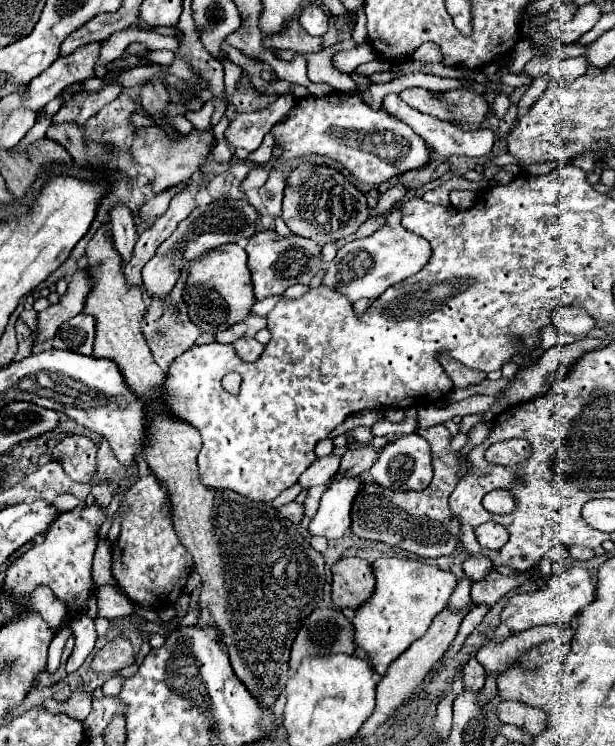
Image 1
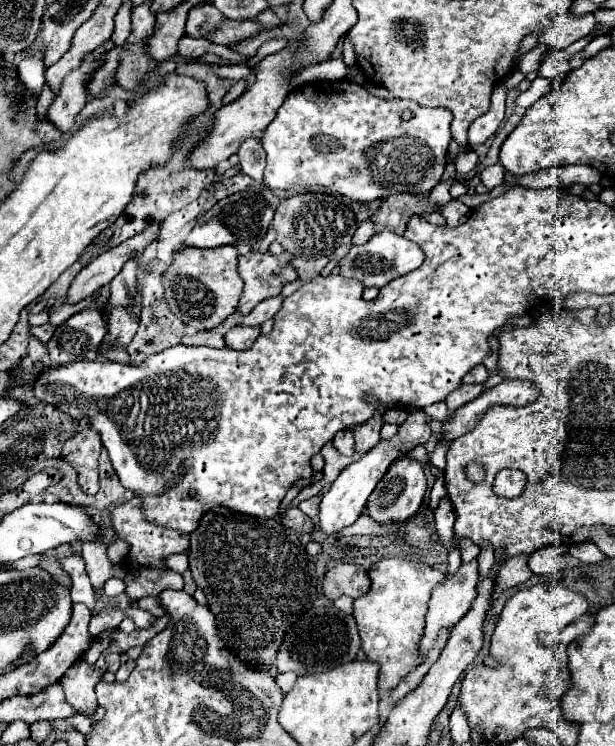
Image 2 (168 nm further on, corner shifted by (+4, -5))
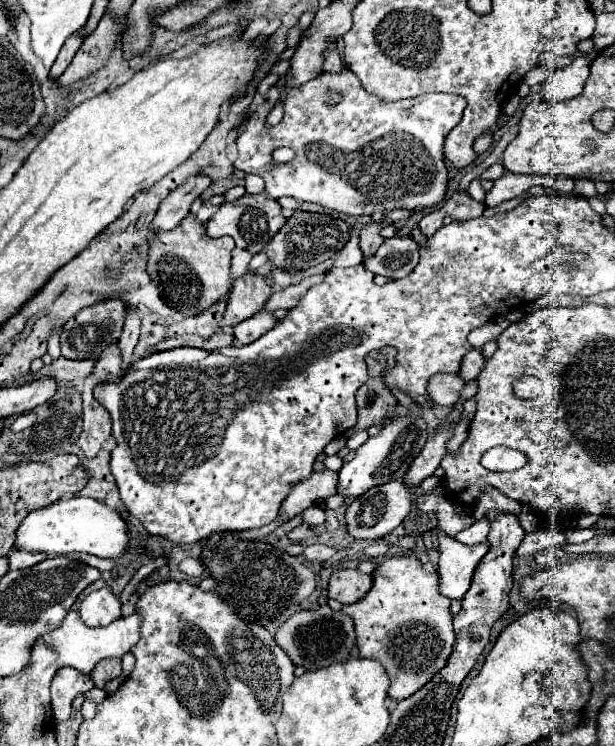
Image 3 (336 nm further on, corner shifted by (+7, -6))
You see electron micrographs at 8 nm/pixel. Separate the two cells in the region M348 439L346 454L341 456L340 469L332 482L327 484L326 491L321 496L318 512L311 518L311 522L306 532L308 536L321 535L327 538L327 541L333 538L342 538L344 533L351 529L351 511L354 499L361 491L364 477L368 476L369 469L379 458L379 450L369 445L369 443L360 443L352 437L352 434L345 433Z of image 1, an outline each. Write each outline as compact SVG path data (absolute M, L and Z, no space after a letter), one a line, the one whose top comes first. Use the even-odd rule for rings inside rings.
M345 433L348 439L346 454L341 456L340 469L332 481L343 479L343 476L368 476L369 469L379 458L379 450L369 445L360 443L352 437L352 434Z
M343 476L343 479L332 481L327 484L326 491L321 496L318 512L311 518L311 522L306 532L308 536L321 535L327 538L327 541L333 538L342 538L344 533L351 529L351 511L354 499L361 491L364 476Z

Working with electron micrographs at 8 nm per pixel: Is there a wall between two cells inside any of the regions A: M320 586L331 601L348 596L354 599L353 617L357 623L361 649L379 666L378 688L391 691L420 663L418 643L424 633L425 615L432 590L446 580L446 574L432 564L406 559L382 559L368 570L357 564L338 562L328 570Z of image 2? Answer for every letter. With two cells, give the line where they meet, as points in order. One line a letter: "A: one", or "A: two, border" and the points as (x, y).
A: two, border (367, 570), (370, 586), (365, 594), (354, 600)

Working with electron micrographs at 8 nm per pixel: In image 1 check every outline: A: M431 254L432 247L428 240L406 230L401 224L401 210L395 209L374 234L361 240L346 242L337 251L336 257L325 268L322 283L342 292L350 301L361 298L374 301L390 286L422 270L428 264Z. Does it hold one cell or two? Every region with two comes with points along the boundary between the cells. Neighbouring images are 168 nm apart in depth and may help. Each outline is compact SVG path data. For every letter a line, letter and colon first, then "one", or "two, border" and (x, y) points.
A: one

